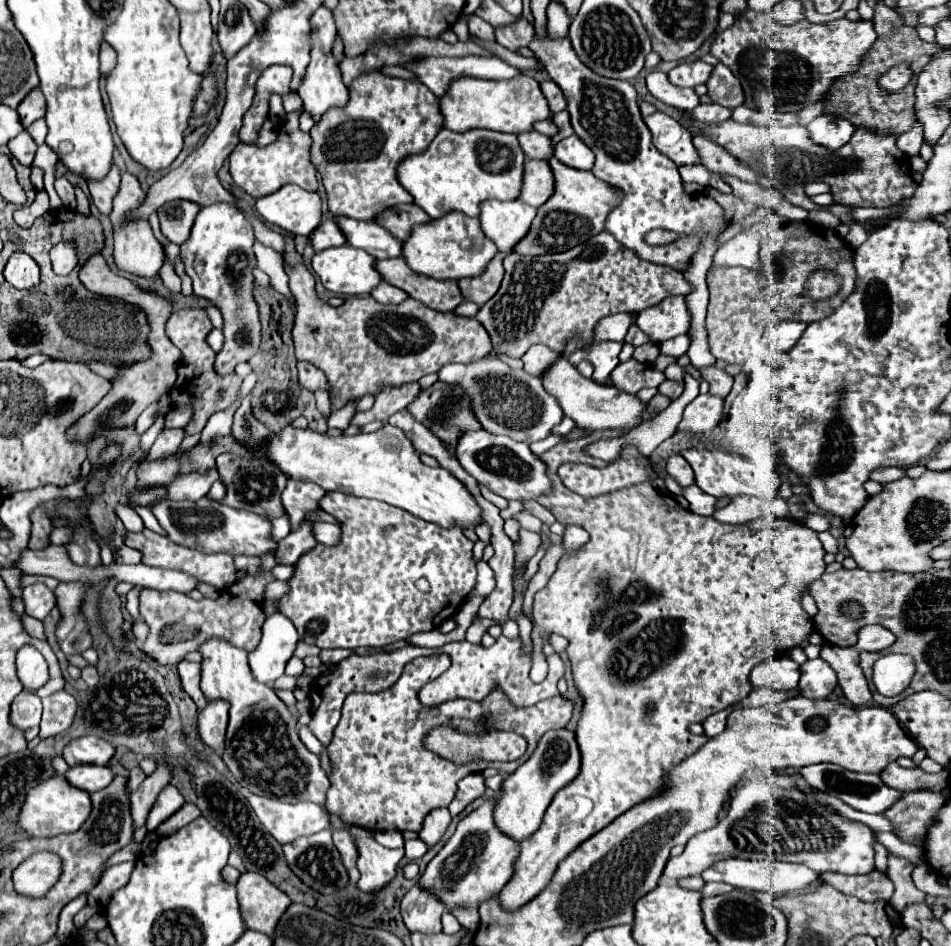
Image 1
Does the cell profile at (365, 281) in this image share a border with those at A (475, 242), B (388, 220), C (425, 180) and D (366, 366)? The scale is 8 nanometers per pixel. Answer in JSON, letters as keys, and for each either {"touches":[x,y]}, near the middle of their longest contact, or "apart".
{"A":"apart","B":"apart","C":"apart","D":{"touches":[356,295]}}

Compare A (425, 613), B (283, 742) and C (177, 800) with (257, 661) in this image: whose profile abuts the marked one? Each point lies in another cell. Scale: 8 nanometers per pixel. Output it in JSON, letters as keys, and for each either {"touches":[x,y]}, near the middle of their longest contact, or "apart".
{"A":{"touches":[292,623]},"B":{"touches":[252,673]},"C":"apart"}

